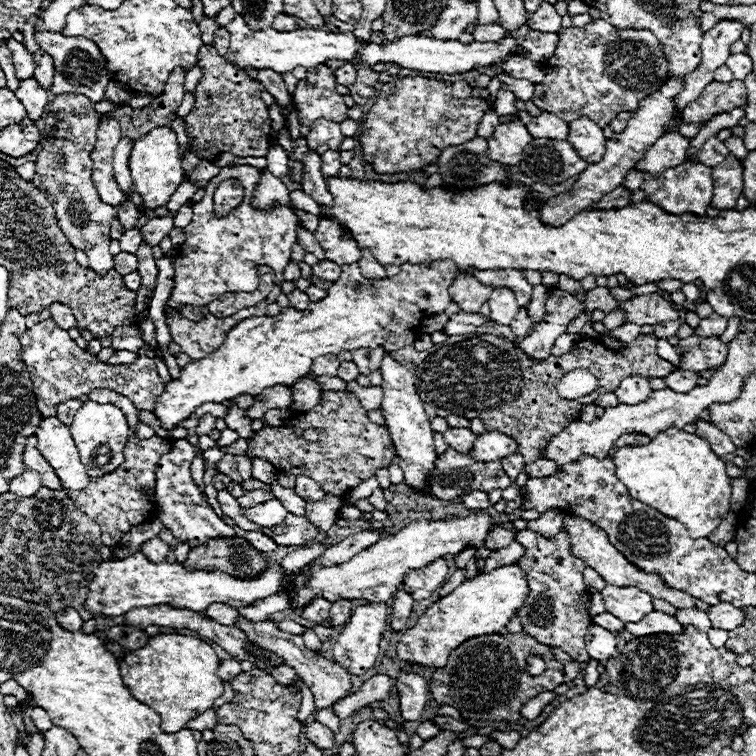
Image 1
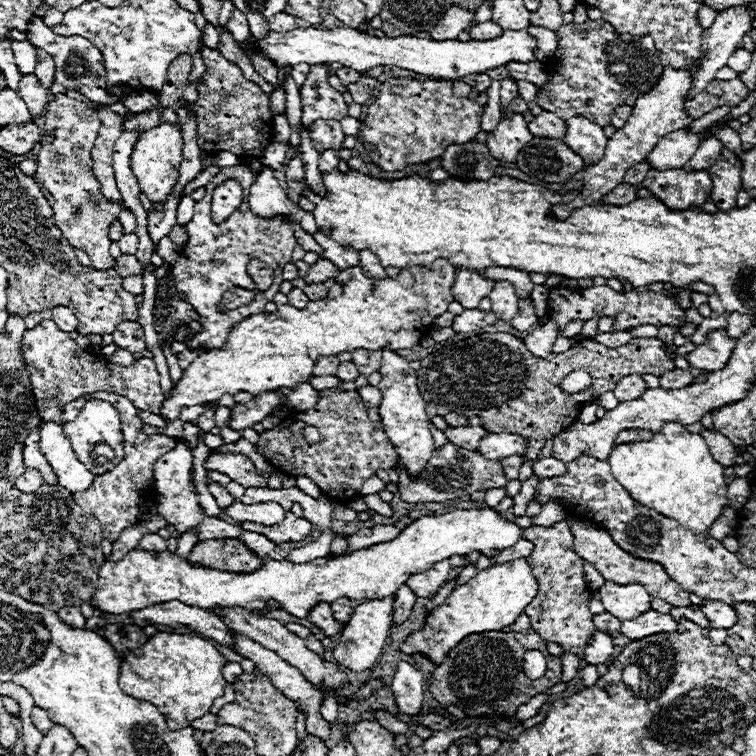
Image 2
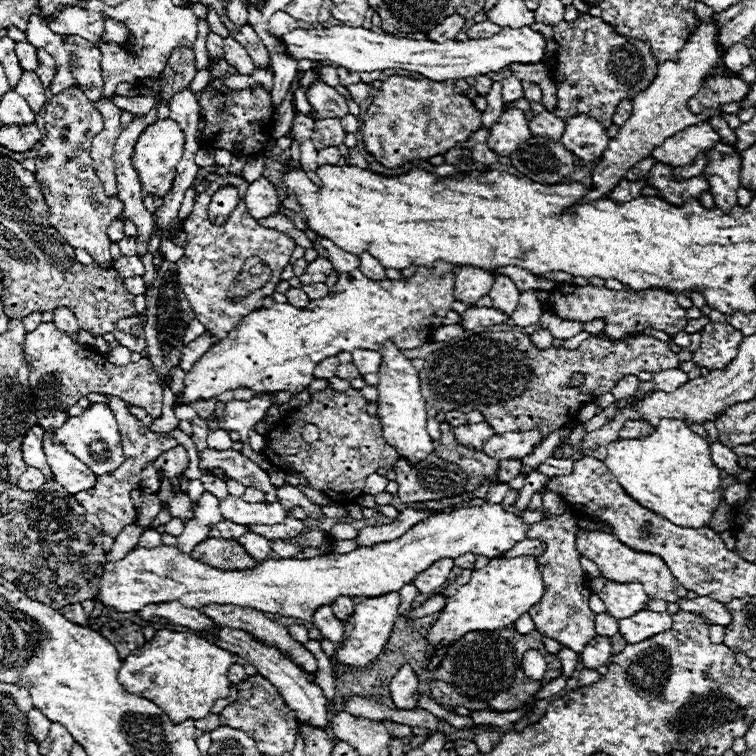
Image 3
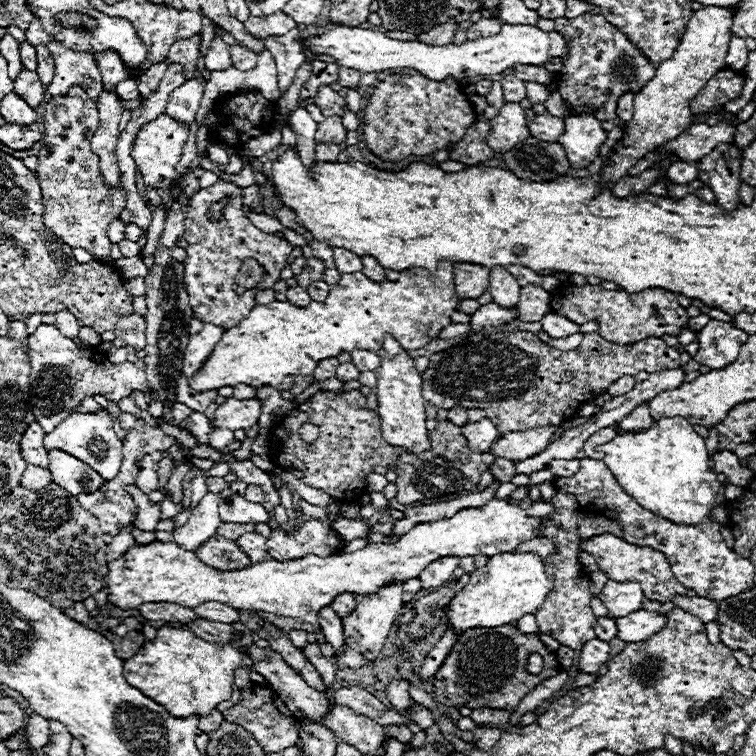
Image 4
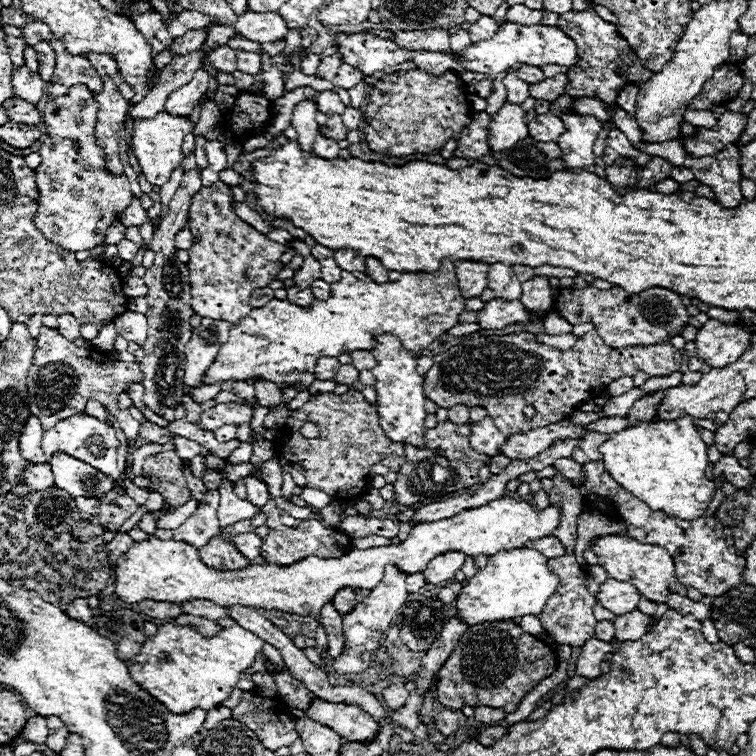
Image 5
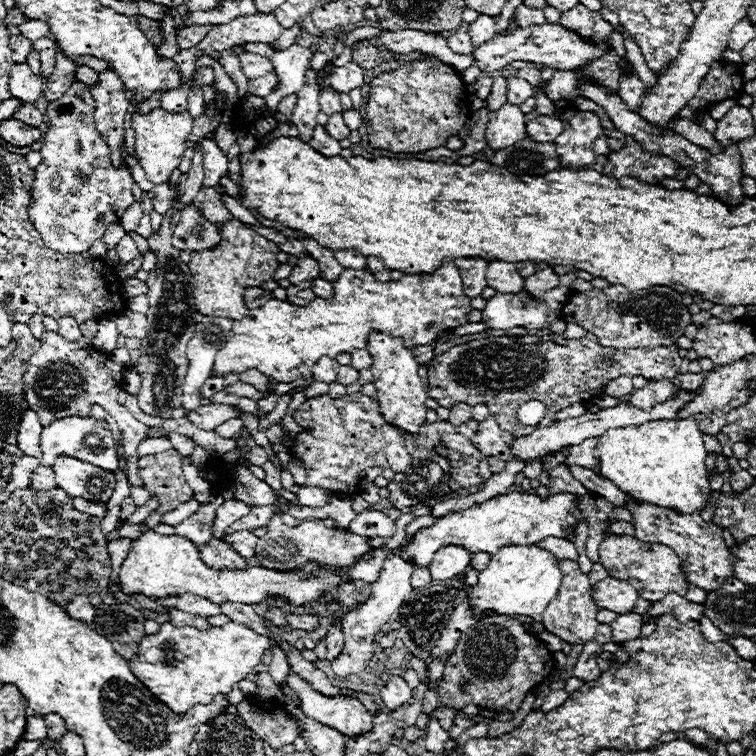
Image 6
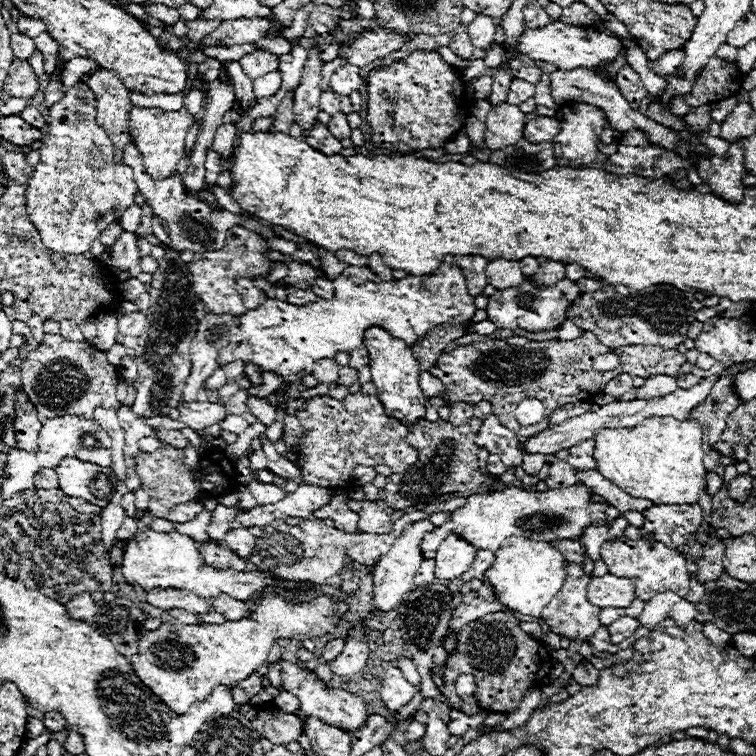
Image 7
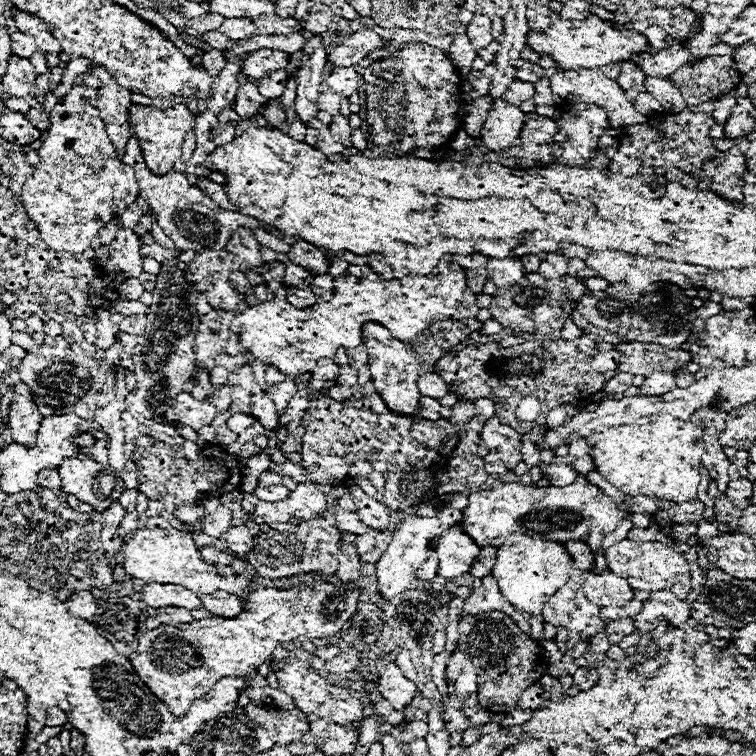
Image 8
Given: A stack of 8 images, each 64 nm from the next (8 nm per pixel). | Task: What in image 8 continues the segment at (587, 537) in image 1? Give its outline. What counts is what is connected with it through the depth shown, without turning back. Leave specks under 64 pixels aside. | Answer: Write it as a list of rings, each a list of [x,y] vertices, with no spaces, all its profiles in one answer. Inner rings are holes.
[[[624,538],[606,548],[602,554],[608,564],[608,570],[628,578],[634,598],[642,602],[647,601],[658,590],[672,590],[678,598],[686,598],[686,594],[690,592],[690,564],[682,558],[680,552],[672,550],[662,542],[636,542]]]

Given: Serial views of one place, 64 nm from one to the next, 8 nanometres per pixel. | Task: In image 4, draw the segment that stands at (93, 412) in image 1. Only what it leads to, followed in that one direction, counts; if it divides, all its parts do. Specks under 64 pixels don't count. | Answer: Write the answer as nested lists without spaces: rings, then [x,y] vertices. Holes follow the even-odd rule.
[[[100,408],[98,412],[88,412],[88,414],[72,414],[54,432],[46,434],[44,446],[46,450],[58,448],[80,458],[84,464],[92,466],[92,470],[96,470],[106,480],[114,478],[122,464],[122,440],[114,432],[114,420],[104,408]]]

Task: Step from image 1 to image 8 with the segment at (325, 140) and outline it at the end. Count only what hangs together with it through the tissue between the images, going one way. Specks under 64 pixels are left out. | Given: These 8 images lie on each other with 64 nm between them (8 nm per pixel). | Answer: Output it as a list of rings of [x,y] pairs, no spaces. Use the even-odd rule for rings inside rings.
[[[336,114],[336,116],[332,116],[332,122],[330,122],[328,126],[330,126],[332,134],[334,134],[338,140],[348,140],[350,134],[352,134],[350,120],[348,120],[348,116],[344,116],[344,114]]]

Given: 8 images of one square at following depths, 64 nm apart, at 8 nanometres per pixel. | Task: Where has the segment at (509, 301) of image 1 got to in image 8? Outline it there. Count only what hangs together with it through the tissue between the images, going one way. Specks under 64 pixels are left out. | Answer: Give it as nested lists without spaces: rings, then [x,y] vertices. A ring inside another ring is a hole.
[[[490,260],[486,266],[486,276],[496,288],[508,288],[524,276],[524,270],[516,260]]]

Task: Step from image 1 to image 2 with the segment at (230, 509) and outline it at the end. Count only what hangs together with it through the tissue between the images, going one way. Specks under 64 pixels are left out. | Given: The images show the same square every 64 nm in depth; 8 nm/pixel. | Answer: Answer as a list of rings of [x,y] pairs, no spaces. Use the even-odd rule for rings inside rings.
[[[206,480],[206,482],[208,482],[208,490],[214,494],[214,498],[216,498],[218,506],[220,506],[222,510],[234,502],[234,498],[228,494],[228,490],[226,490],[226,488],[218,486],[218,484],[216,484],[216,482],[212,482],[212,480]],[[294,514],[288,516],[282,524],[276,526],[260,526],[260,524],[246,524],[242,522],[240,526],[244,526],[244,530],[252,530],[258,534],[264,534],[266,538],[272,538],[272,542],[282,544],[282,542],[300,542],[306,540],[312,534],[312,526],[308,520],[304,518],[296,518]]]

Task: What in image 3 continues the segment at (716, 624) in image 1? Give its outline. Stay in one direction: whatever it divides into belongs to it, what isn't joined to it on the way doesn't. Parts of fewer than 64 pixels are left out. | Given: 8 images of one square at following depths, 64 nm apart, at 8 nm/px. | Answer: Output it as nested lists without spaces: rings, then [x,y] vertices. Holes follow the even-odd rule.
[[[698,596],[696,600],[684,600],[684,602],[678,602],[678,606],[686,612],[692,612],[696,616],[702,616],[706,620],[706,624],[714,626],[728,626],[732,622],[732,614],[726,610],[724,604],[712,600],[712,598],[704,598],[704,596]]]

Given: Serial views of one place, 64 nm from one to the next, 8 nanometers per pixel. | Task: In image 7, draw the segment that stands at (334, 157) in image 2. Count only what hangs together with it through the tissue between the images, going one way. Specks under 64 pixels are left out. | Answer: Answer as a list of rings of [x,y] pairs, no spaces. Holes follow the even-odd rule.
[[[320,122],[314,124],[314,130],[310,130],[310,136],[306,136],[304,140],[306,140],[314,150],[320,150],[320,152],[326,154],[326,156],[338,154],[338,152],[342,150],[340,140],[336,140],[336,138],[330,134],[330,130],[328,130],[324,124],[320,124]]]

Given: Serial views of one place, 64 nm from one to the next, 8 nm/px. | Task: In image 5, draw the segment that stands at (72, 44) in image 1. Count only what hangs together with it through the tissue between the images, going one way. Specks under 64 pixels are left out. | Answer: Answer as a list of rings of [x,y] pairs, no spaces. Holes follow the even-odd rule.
[[[34,20],[34,22],[30,22],[28,26],[24,26],[22,28],[22,38],[26,38],[26,42],[30,44],[30,46],[34,46],[36,42],[42,42],[42,40],[46,40],[46,42],[54,42],[56,38],[54,38],[54,34],[48,30],[48,26],[44,24],[44,22],[40,22],[40,20]],[[58,42],[58,66],[54,68],[52,80],[46,84],[46,94],[50,98],[64,96],[74,84],[86,84],[92,94],[98,94],[102,90],[102,78],[88,62],[88,58],[84,54],[68,54]]]

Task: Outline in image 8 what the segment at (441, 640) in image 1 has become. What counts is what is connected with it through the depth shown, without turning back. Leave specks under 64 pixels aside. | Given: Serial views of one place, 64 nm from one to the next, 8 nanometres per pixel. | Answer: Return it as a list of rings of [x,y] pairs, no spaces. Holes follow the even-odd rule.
[[[512,534],[504,540],[504,546],[496,550],[496,562],[490,568],[490,576],[496,580],[498,590],[506,602],[510,602],[518,612],[540,614],[542,606],[566,582],[570,570],[572,560],[560,542],[556,544],[538,538],[524,538],[524,534]]]

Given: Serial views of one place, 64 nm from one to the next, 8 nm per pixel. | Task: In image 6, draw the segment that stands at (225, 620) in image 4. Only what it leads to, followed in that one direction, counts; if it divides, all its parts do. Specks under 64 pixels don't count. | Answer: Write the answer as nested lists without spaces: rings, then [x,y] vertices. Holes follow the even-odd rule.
[[[184,594],[182,598],[162,598],[162,600],[156,600],[156,602],[160,602],[162,606],[172,606],[172,608],[184,610],[188,614],[200,614],[204,618],[220,614],[220,606],[218,604],[208,602],[206,598],[196,598],[192,594]]]

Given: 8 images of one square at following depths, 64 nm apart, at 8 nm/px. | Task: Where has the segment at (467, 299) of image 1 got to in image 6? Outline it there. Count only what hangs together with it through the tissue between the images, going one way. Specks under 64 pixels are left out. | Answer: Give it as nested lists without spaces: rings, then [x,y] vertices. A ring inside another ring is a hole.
[[[458,258],[458,260],[454,260],[454,264],[460,270],[462,284],[464,284],[464,294],[468,298],[480,296],[482,290],[488,286],[486,284],[488,262],[484,262],[482,258]]]

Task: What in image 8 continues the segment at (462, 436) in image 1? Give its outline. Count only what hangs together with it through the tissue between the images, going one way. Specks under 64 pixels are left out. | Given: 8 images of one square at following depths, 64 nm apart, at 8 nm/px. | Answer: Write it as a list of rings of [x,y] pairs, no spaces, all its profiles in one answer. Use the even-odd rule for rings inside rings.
[[[492,416],[484,422],[480,438],[482,438],[484,446],[488,446],[492,452],[496,452],[496,456],[506,464],[506,468],[512,470],[522,460],[522,454],[520,454],[522,434],[518,434],[514,428],[506,426],[506,424],[500,424],[496,416]]]

